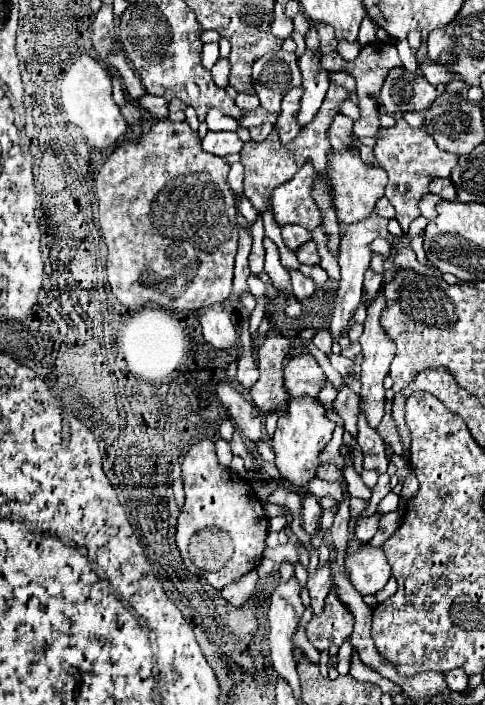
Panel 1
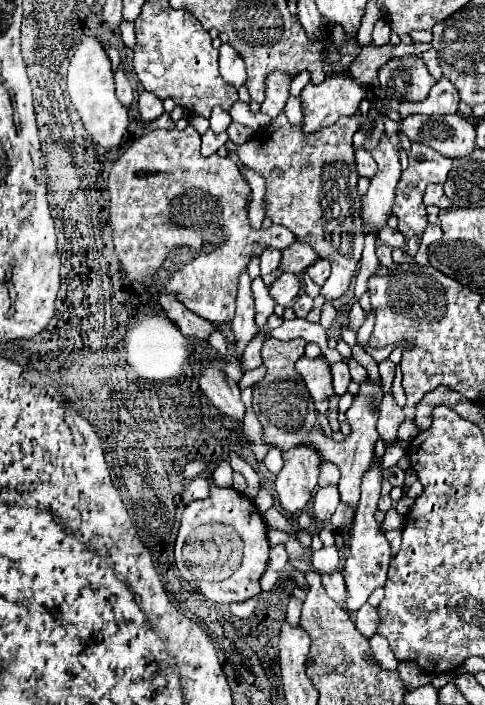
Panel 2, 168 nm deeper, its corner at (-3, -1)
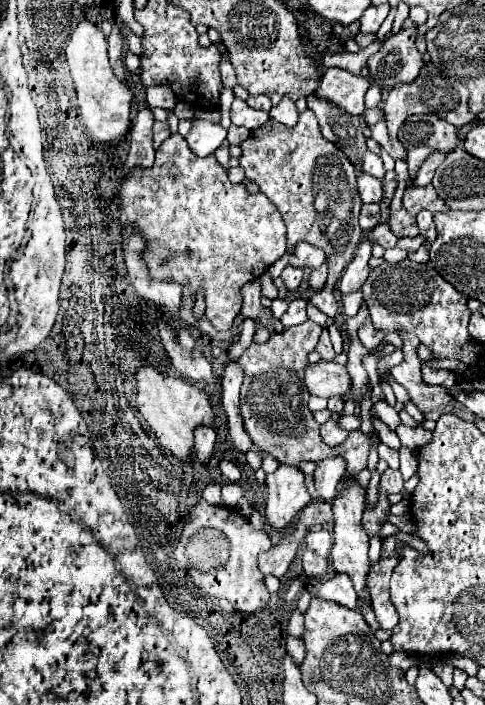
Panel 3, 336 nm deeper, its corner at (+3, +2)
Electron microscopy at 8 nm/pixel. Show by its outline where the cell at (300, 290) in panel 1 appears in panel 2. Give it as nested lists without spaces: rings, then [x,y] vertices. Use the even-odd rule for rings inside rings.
[[[301,294],[301,296],[297,296],[293,300],[291,308],[293,308],[293,312],[295,312],[297,318],[305,318],[311,312],[311,308],[313,308],[313,300],[307,294]]]

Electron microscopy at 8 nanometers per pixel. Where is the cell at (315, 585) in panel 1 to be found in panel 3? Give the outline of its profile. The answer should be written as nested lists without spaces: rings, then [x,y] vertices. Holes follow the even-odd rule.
[[[327,529],[311,531],[305,537],[305,545],[307,545],[307,549],[319,553],[321,557],[327,557],[329,555],[329,549],[331,549],[331,533]]]

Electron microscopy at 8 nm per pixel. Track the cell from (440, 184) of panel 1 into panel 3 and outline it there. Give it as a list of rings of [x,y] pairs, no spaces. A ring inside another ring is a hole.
[[[425,185],[425,187],[409,187],[403,195],[403,207],[411,213],[417,215],[421,209],[429,209],[431,213],[439,213],[439,211],[447,211],[445,201],[435,193],[433,185]]]

